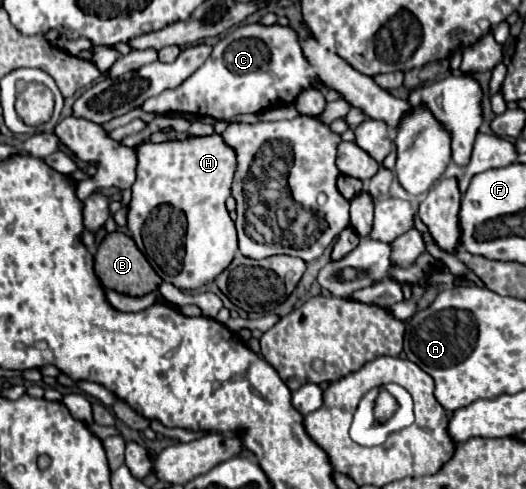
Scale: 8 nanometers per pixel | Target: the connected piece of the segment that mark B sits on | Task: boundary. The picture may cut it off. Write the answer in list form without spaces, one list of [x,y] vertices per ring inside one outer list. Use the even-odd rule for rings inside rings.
[[[121,232],[107,234],[105,240],[99,244],[99,250],[95,254],[95,274],[103,288],[115,290],[125,296],[135,296],[135,298],[155,292],[161,284],[161,278],[145,260],[145,256],[139,252],[139,248],[133,244],[133,240]]]

